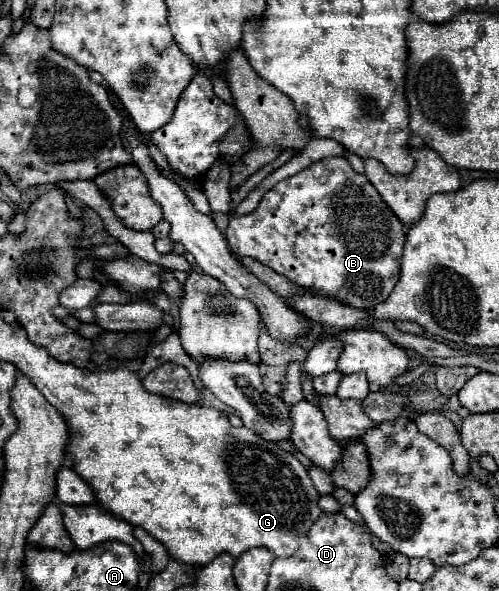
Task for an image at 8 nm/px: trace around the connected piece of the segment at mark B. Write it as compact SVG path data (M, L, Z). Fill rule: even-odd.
M335 156L313 162L299 174L279 182L251 214L235 216L227 226L227 242L237 256L251 256L297 286L319 290L355 310L371 310L389 296L399 278L405 232L401 220L385 206L373 184L363 174L353 172L343 156Z

